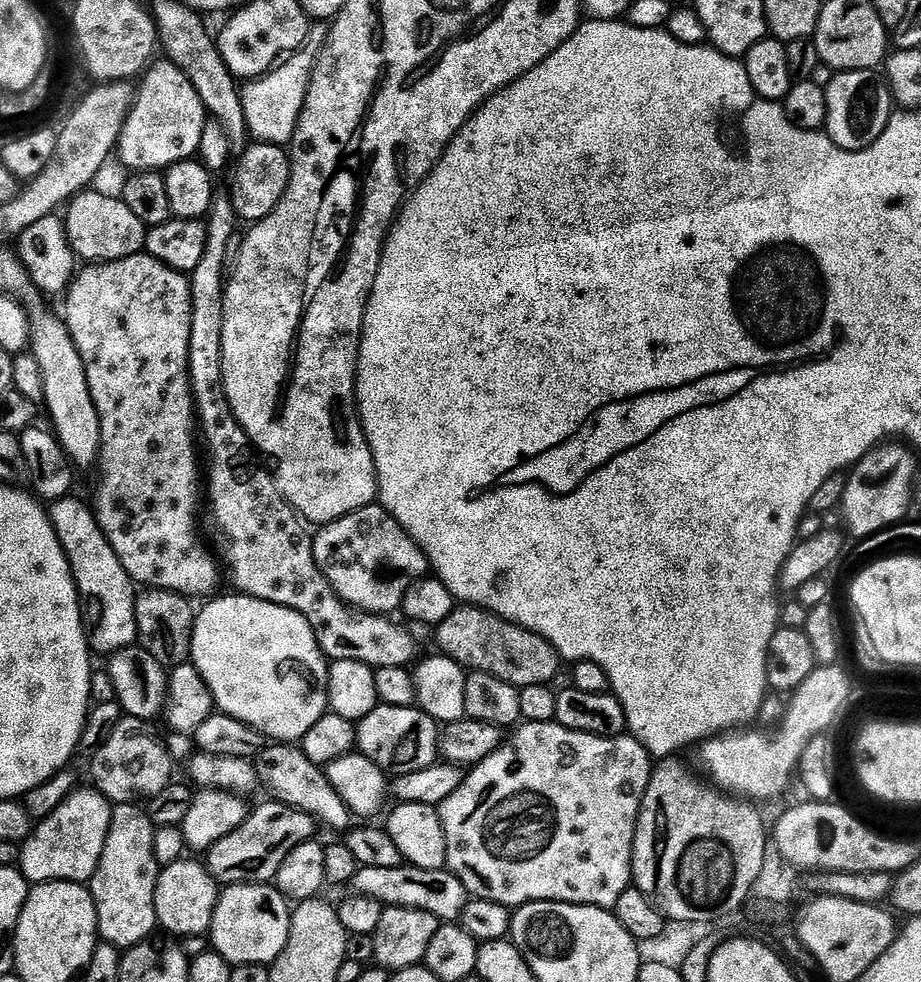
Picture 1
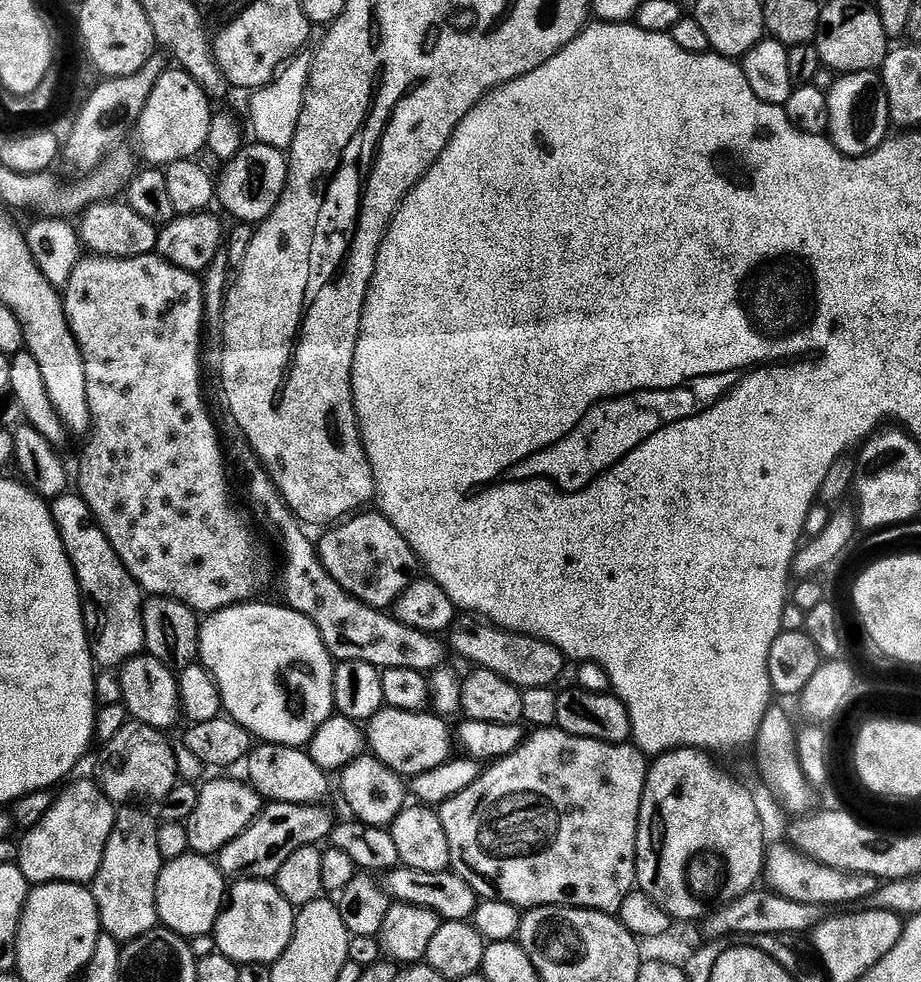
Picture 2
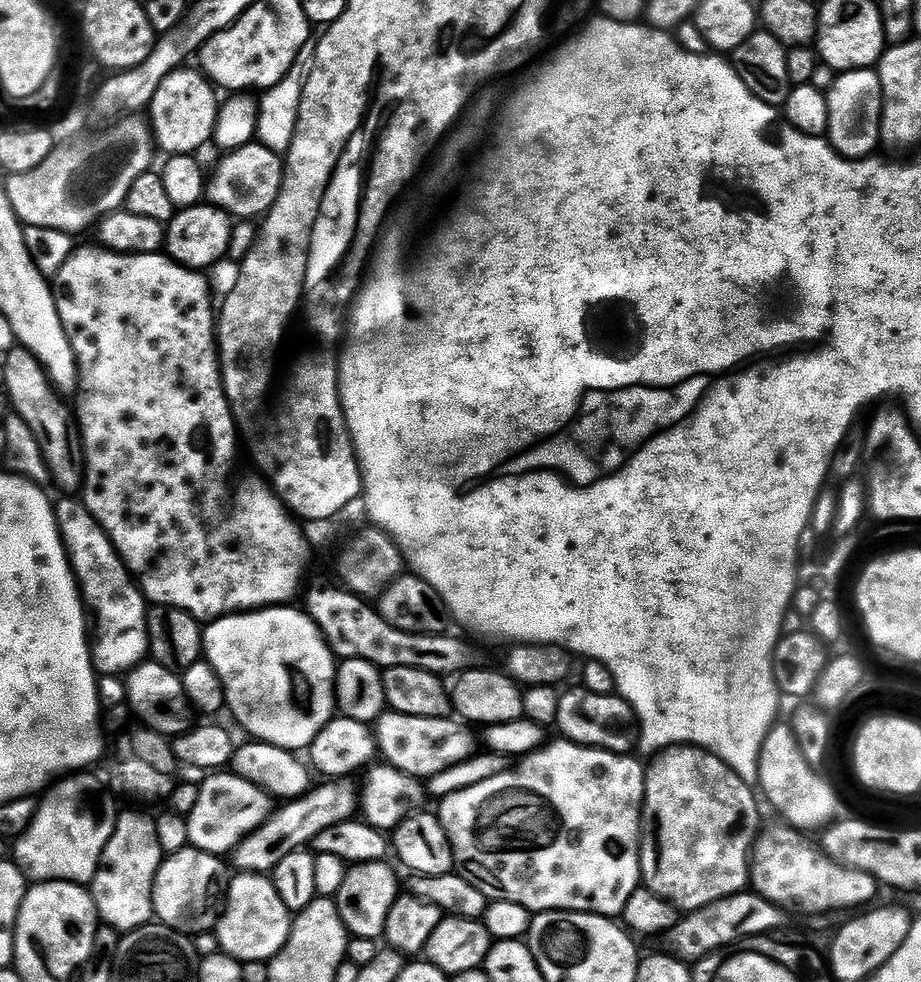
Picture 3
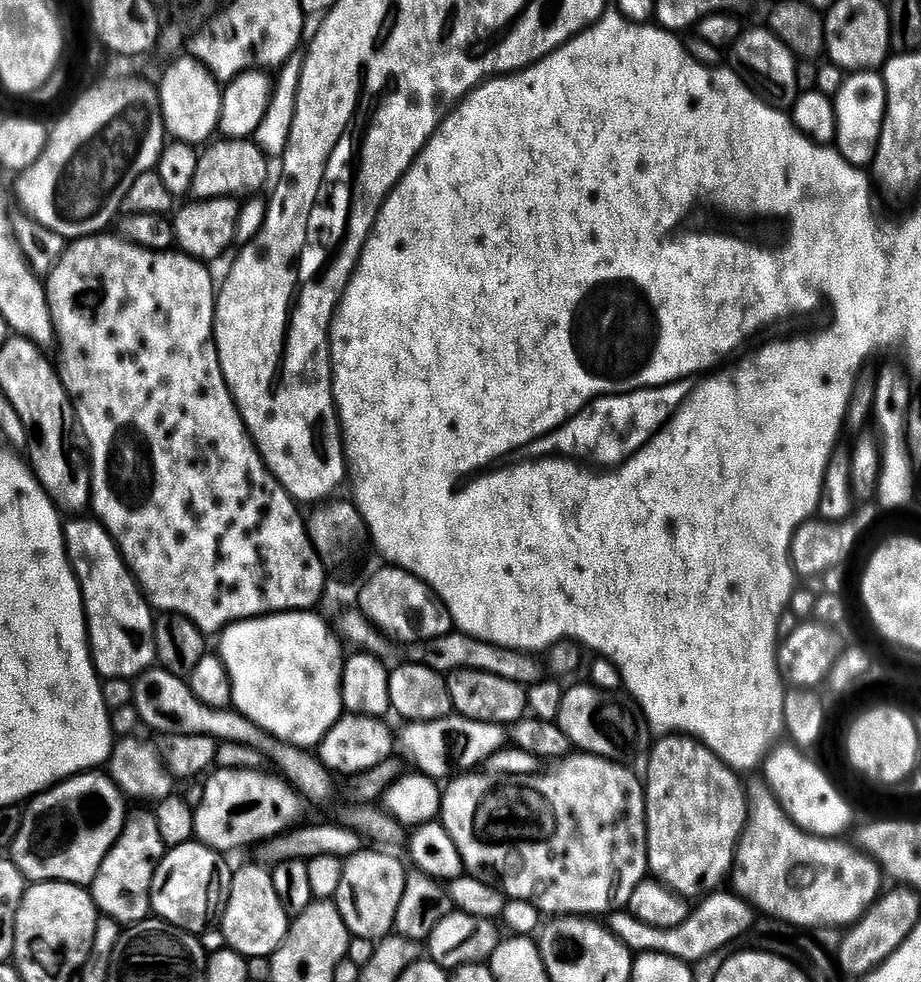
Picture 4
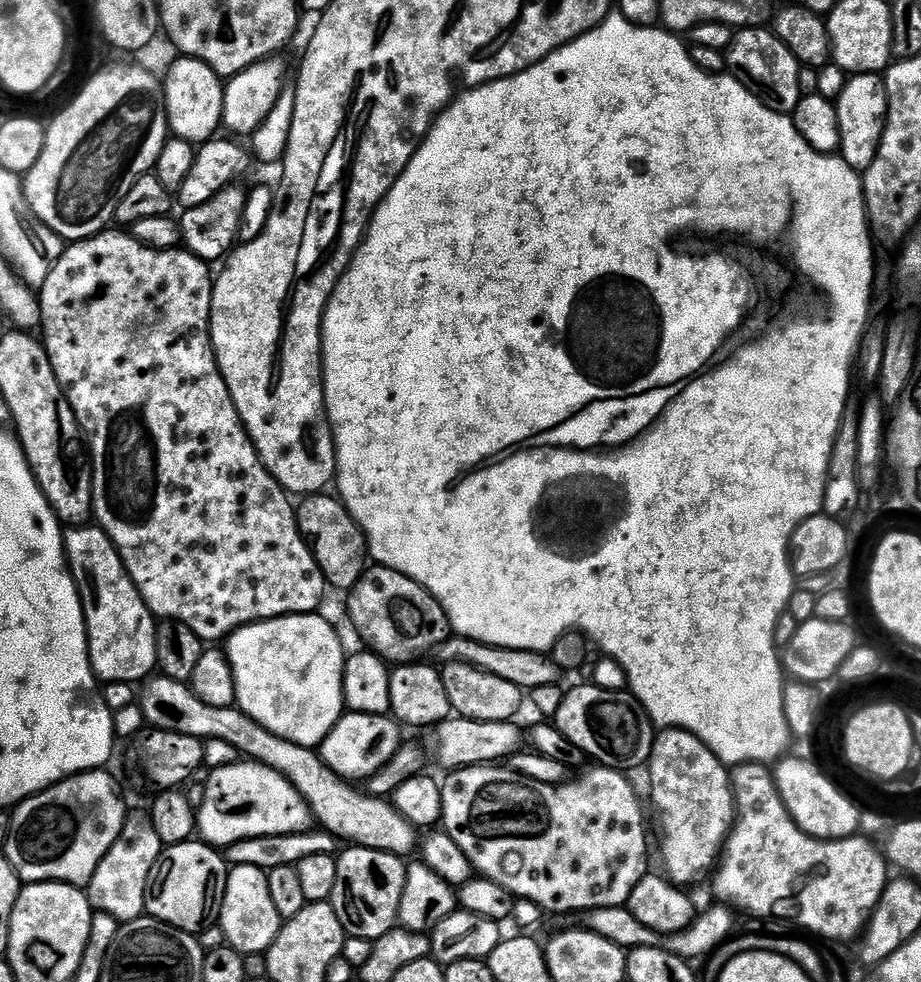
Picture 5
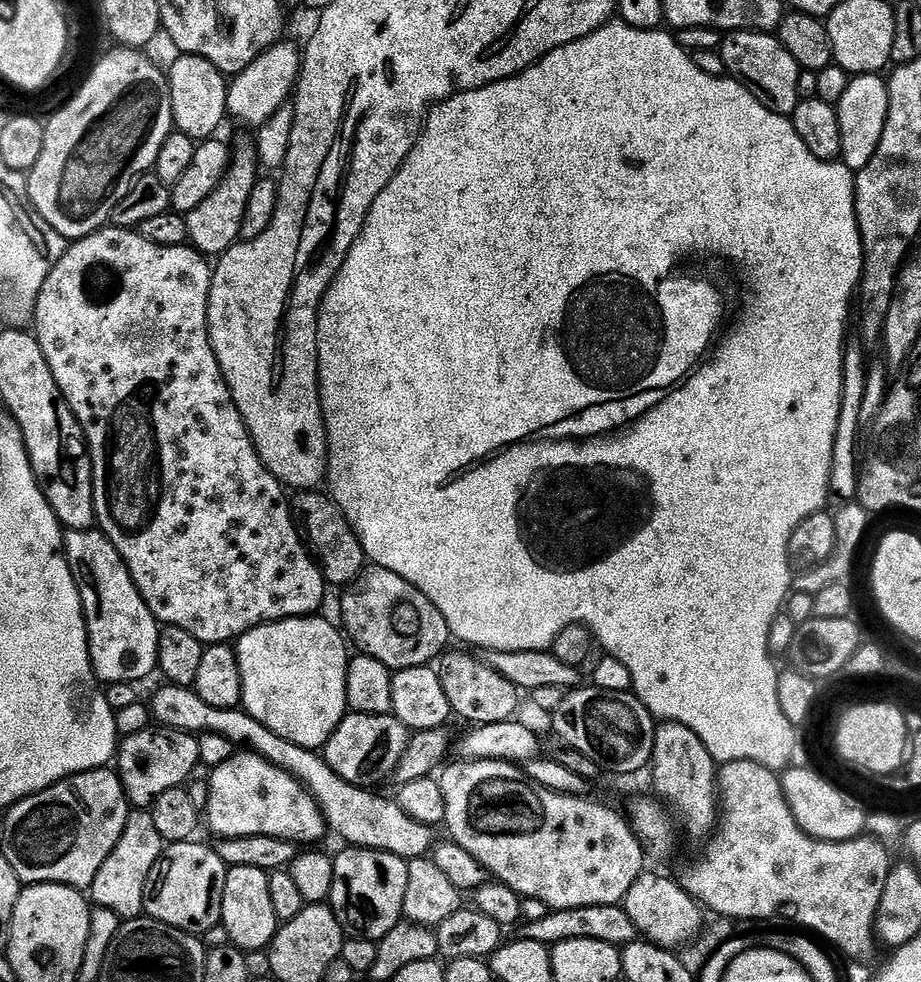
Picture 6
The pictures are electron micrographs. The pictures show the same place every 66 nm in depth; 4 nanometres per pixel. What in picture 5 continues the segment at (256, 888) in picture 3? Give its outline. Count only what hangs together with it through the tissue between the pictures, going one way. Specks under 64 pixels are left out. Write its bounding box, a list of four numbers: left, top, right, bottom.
[218,865,282,953]

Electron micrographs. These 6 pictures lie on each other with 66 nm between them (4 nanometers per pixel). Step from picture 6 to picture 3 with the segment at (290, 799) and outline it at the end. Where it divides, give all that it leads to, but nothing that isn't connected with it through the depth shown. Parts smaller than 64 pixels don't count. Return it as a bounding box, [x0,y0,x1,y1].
[186,770,274,853]

